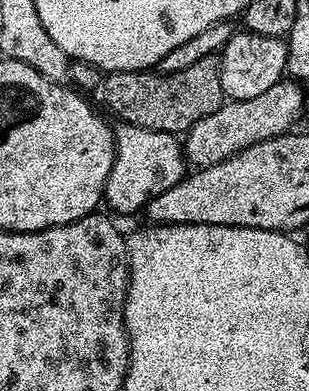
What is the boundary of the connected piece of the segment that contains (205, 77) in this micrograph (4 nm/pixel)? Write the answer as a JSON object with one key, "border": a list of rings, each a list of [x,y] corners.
{"border":[[[202,56],[202,60],[197,60],[191,68],[182,68],[182,72],[169,74],[146,70],[113,70],[101,77],[98,97],[101,102],[99,105],[113,119],[116,117],[120,122],[129,122],[138,128],[150,128],[154,132],[183,135],[191,126],[198,124],[202,116],[218,112],[218,108],[226,101],[220,75],[220,56]]]}

